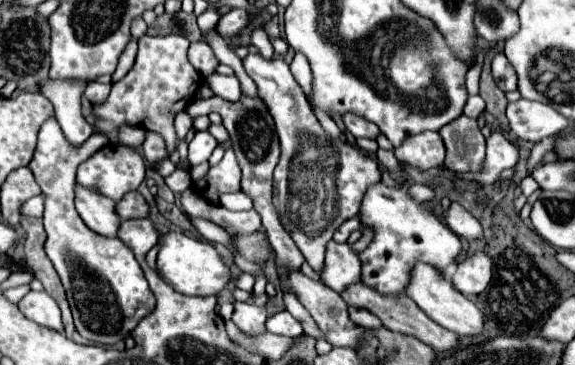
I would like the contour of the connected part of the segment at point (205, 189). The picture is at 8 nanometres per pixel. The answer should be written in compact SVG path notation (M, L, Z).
M228 147L222 161L216 167L210 167L202 179L194 181L192 189L210 205L220 205L222 193L240 191L240 167L234 151Z

